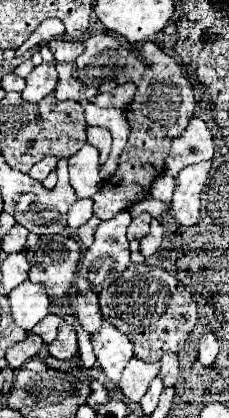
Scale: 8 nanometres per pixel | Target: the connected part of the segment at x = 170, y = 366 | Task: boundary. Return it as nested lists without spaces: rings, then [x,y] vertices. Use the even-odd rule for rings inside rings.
[[[166,352],[162,356],[162,370],[160,370],[160,376],[164,378],[166,386],[174,386],[176,384],[176,380],[178,380],[178,368],[180,368],[178,356],[174,352]]]

